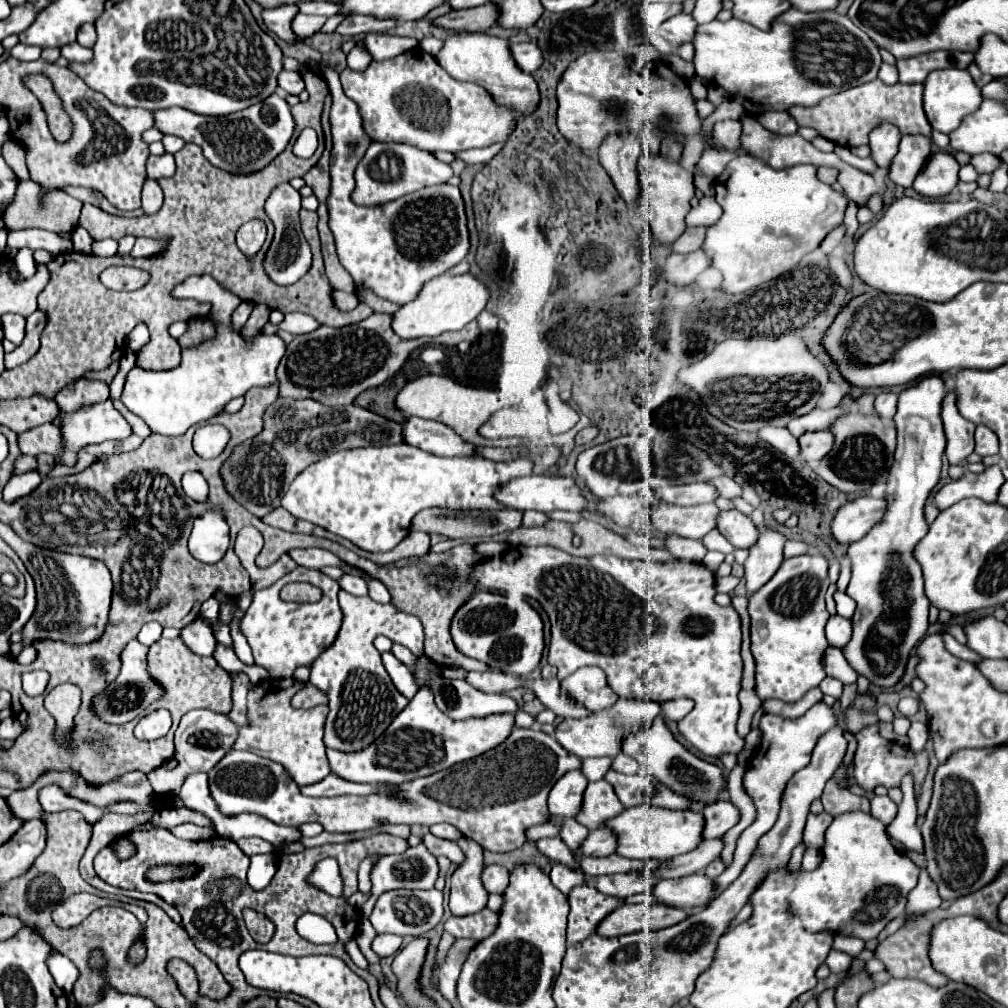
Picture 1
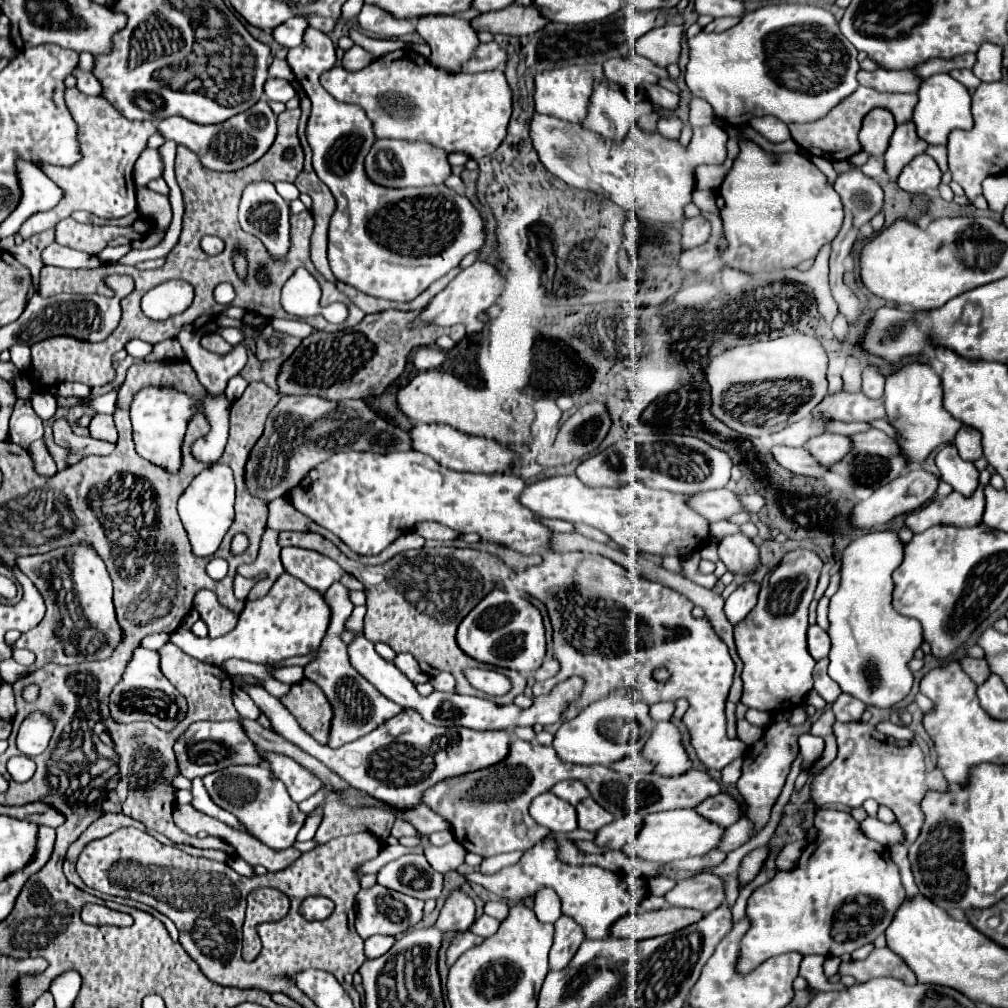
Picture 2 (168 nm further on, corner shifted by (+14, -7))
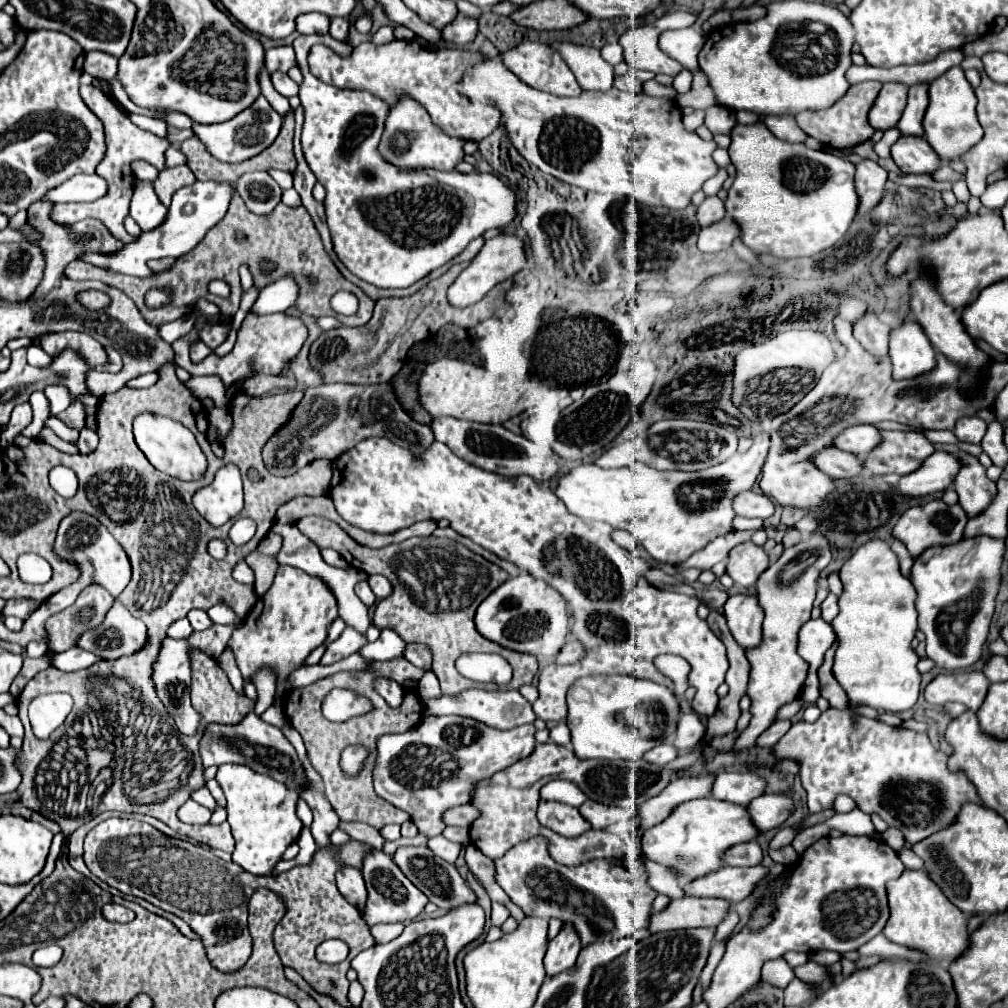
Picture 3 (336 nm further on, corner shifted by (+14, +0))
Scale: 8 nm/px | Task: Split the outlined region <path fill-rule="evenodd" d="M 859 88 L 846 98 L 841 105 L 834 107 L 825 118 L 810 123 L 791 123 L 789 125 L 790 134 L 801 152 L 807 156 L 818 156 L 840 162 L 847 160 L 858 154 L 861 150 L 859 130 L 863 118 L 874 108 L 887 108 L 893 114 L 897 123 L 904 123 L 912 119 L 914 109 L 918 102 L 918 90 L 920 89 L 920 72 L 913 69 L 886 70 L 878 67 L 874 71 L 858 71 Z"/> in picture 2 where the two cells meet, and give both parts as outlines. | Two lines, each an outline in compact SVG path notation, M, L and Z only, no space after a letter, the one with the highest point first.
M878 67L874 71L858 71L858 85L872 88L881 93L914 93L920 89L920 72L913 69L886 70Z
M859 86L841 105L830 110L825 118L814 123L791 123L790 134L801 152L807 156L818 156L831 162L848 161L861 150L859 130L868 112L874 108L887 108L897 123L904 123L912 119L918 99L918 95L914 93L881 93L872 88Z

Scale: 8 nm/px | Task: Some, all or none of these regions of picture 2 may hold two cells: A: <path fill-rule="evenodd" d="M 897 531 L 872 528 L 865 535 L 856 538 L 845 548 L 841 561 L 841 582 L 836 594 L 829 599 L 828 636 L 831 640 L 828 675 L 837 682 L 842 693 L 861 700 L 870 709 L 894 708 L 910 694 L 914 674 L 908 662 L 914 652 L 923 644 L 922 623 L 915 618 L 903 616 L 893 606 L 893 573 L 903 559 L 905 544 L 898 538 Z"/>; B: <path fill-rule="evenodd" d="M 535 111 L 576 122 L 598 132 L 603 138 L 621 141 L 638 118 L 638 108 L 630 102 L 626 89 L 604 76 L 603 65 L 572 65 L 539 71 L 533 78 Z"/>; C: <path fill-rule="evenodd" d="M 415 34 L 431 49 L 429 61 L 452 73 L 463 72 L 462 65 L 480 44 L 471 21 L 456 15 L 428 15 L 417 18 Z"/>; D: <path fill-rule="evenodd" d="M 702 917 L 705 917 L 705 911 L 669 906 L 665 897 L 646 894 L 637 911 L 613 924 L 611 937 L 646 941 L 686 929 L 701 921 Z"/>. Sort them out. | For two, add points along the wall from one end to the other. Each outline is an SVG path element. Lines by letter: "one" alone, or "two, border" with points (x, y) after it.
A: one
B: two, border (625, 94), (618, 89), (612, 88), (605, 81), (600, 80), (591, 89), (583, 124)
C: one
D: two, border (669, 906), (648, 911), (637, 911)

